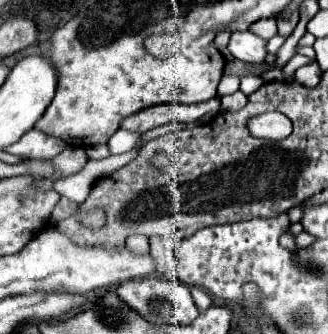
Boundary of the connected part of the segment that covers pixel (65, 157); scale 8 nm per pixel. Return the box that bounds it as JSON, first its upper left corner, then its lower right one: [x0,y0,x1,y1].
[51,146,87,180]

